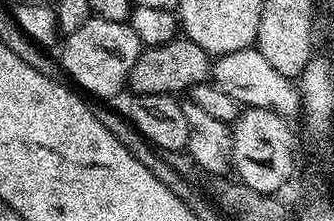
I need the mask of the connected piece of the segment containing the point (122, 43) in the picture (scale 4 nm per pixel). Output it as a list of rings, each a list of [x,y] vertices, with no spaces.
[[[92,16],[81,30],[73,30],[73,34],[62,42],[61,68],[76,89],[82,90],[88,97],[113,98],[127,88],[133,62],[137,62],[141,51],[139,39],[137,34],[133,34],[130,23],[109,22],[100,16]]]

